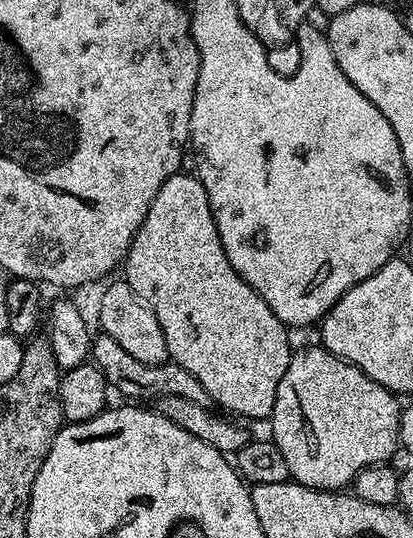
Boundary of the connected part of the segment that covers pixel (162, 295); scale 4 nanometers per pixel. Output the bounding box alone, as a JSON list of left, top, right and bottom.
[124,172,292,419]

